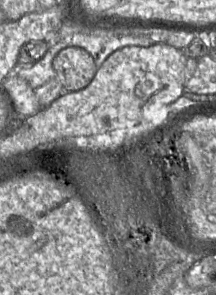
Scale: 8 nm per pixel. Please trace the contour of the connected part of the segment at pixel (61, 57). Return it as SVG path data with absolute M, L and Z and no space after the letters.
M66 47L60 50L52 64L56 78L67 91L85 88L98 69L93 57L80 47Z

